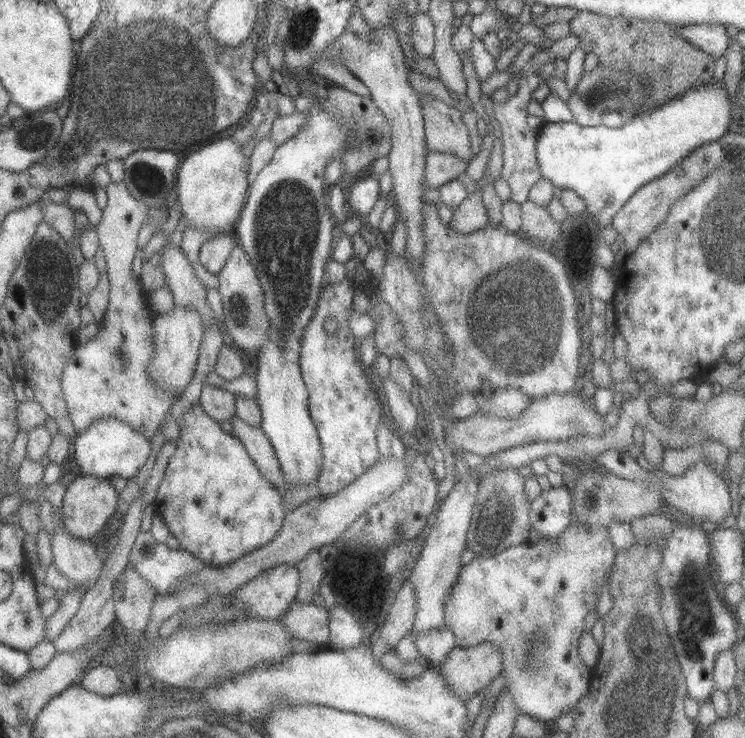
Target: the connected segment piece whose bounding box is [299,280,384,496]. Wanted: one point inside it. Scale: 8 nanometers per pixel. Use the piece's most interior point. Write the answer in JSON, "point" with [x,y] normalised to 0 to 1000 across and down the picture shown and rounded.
{"point":[463,550]}

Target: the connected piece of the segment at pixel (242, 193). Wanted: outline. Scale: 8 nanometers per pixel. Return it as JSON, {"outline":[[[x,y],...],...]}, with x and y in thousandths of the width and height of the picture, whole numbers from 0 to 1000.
{"outline":[[[310,186],[291,190],[264,206],[244,209],[236,233],[234,274],[240,279],[243,294],[256,309],[281,309],[294,317],[310,313],[332,263],[332,214],[323,206],[323,195]]]}

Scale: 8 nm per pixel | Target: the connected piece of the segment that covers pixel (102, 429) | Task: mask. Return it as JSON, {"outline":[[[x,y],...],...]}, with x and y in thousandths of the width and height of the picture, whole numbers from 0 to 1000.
{"outline":[[[152,565],[126,569],[98,595],[98,621],[109,642],[134,649],[146,650],[149,645],[176,649],[197,623],[200,611],[201,598],[196,592]]]}

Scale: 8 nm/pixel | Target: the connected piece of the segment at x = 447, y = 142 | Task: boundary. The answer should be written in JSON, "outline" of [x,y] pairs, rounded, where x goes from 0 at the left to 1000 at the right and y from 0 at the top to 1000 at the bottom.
{"outline":[[[561,126],[560,131],[562,131],[565,156],[568,156],[569,190],[574,206],[605,209],[628,221],[634,215],[632,195],[630,194],[627,171],[619,161],[620,153],[613,150],[611,144],[600,144],[596,138],[581,131],[570,131]]]}

